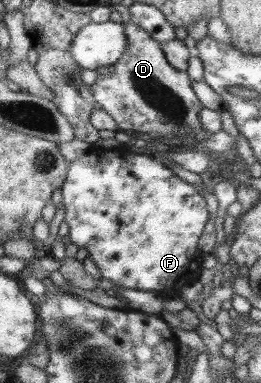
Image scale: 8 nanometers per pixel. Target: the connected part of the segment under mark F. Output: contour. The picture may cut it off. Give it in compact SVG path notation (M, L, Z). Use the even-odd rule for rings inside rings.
M94 148L68 164L60 192L61 205L65 208L62 221L68 226L69 240L86 251L101 277L123 288L153 292L165 299L178 296L183 286L198 281L203 254L197 249L197 241L209 216L204 199L193 186L151 159L147 151Z

